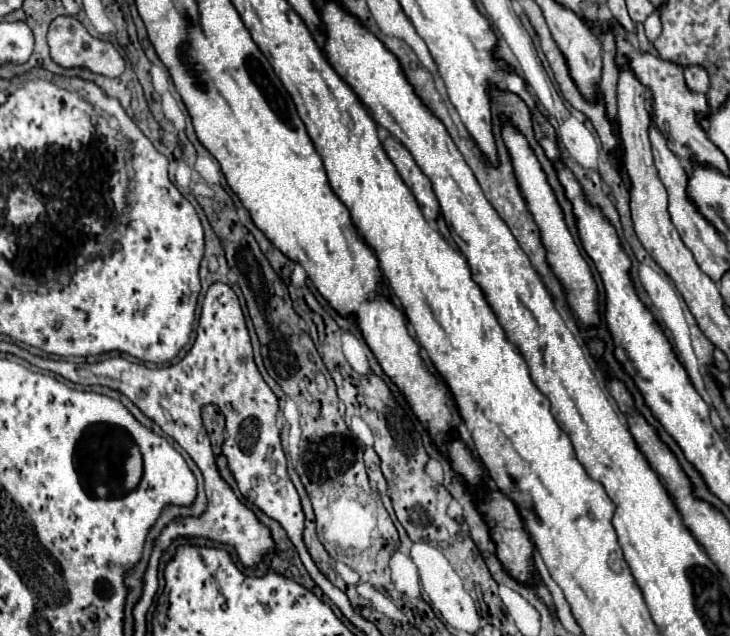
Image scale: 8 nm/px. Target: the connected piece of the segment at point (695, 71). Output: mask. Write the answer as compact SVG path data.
M686 66L684 68L686 84L694 92L706 92L708 90L708 72L702 66Z

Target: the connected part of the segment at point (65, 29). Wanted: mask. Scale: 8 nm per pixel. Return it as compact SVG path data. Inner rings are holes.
M58 16L48 30L48 46L52 60L62 68L88 68L94 74L102 74L108 78L116 78L124 70L124 60L118 50L104 40L92 38L88 30L72 16Z

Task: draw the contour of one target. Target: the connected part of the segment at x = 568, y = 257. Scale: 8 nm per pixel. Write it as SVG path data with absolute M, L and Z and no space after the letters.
M510 124L504 126L502 130L502 138L504 138L504 144L512 156L512 162L514 162L514 170L516 170L516 178L518 178L518 184L520 184L520 190L526 198L526 204L528 204L528 210L532 212L534 216L534 222L538 224L540 228L540 234L542 234L542 244L546 246L546 252L548 252L548 264L552 268L552 272L558 276L558 280L562 282L564 290L566 290L566 300L568 300L568 306L572 308L572 312L576 314L578 318L578 324L580 326L592 326L592 324L598 324L600 322L600 316L598 316L598 290L596 290L596 282L592 278L592 272L590 272L590 266L586 264L586 260L582 258L582 254L578 252L578 246L574 244L574 238L572 234L568 232L566 228L566 222L564 222L564 214L554 198L554 192L546 180L546 174L542 172L540 168L540 162L536 160L536 154L530 150L526 138L516 130L512 128Z

